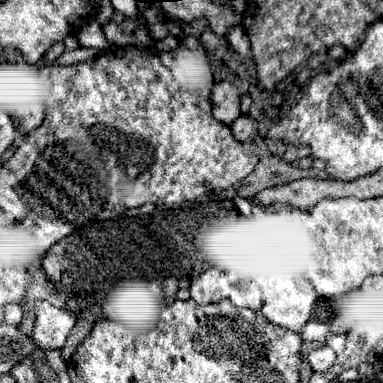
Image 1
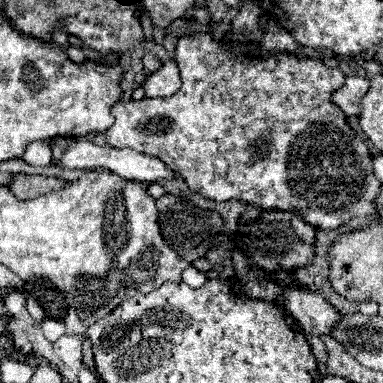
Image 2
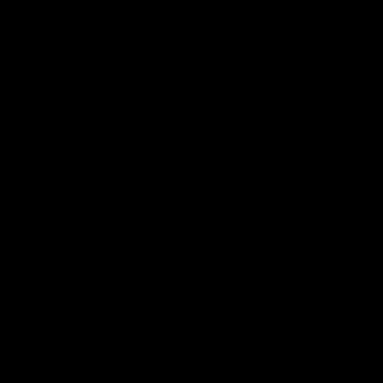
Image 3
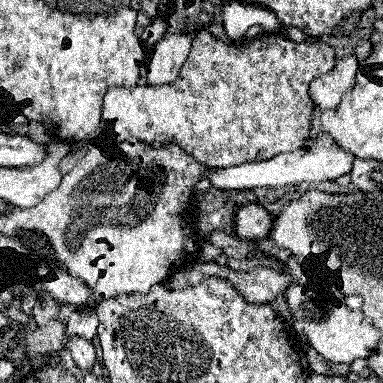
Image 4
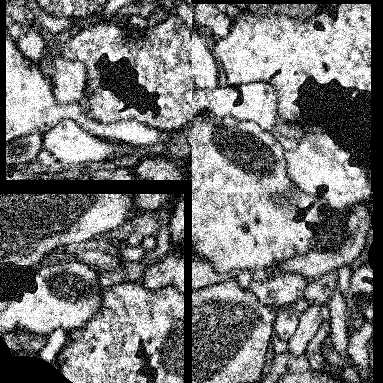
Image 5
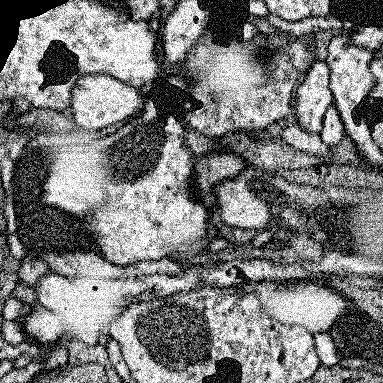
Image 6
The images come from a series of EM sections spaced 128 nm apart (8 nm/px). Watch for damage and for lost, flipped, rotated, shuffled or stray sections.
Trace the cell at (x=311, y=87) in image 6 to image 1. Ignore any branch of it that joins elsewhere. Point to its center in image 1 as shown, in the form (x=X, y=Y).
(x=28, y=113)

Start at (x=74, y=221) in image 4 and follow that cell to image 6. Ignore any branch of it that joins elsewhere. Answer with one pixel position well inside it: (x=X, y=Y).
(x=146, y=170)

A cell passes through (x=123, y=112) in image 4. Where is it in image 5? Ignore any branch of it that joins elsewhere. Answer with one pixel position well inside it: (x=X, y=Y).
(x=156, y=76)

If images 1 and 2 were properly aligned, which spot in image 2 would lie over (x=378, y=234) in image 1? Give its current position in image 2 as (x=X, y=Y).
(x=0, y=236)

